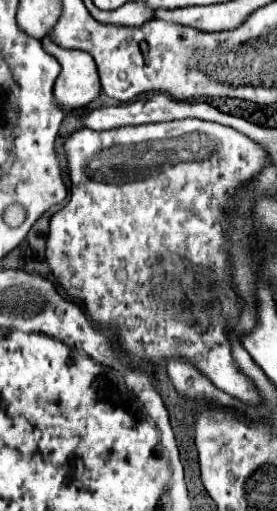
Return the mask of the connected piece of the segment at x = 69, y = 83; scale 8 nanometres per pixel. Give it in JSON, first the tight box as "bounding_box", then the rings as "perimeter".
{"bounding_box":[42,36,100,108],"perimeter":[[[50,36],[42,40],[42,46],[62,66],[54,86],[56,102],[68,108],[82,108],[90,104],[100,94],[100,80],[94,58],[82,50],[66,50]]]}

